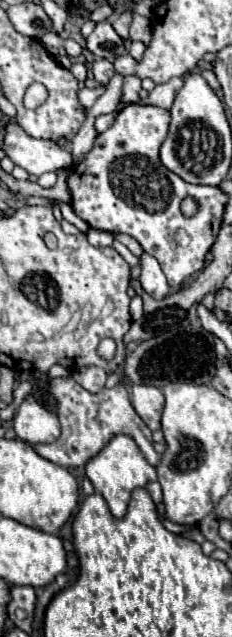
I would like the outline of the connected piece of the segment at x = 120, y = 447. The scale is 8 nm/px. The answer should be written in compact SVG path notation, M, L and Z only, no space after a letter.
M125 434L115 436L97 456L93 456L87 462L85 470L87 470L87 478L95 486L95 492L99 492L105 498L105 502L107 502L107 506L109 506L109 510L111 510L111 514L115 518L123 518L125 516L127 504L131 500L131 492L135 488L143 488L147 482L155 482L157 480L155 468L145 460L145 456L141 454L141 450L133 442L133 438L129 438Z

